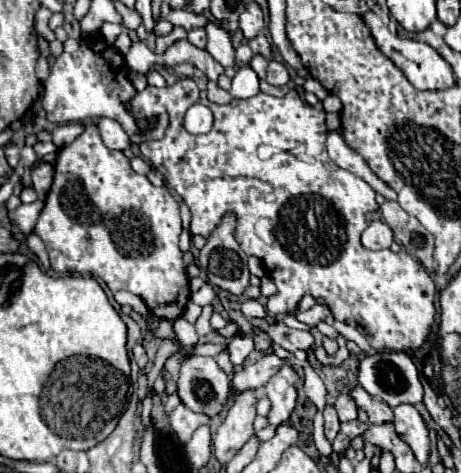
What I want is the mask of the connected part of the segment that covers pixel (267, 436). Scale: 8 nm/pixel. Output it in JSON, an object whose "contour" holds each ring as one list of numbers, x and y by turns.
{"contour":[[281,366,281,370,277,374,271,376,271,380,267,382,265,390,267,396,271,400,271,410,267,414,267,428,255,432,255,436,259,438,259,442,267,442,275,436,277,428,289,420,293,408,295,408,295,400,297,400,297,390,295,390,295,382,299,379,295,374,295,370,291,366]]}

